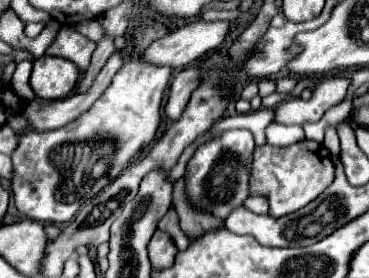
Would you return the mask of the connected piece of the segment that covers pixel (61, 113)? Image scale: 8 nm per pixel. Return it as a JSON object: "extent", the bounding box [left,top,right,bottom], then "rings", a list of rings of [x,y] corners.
{"extent":[23,52,123,130],"rings":[[[115,52],[107,60],[107,64],[101,68],[101,72],[95,76],[95,80],[87,92],[77,92],[77,94],[71,94],[63,100],[45,102],[45,104],[33,100],[33,102],[25,104],[25,110],[23,110],[25,118],[29,120],[29,124],[35,130],[55,130],[55,128],[65,126],[67,122],[75,120],[77,116],[81,116],[85,110],[89,110],[93,106],[93,102],[111,84],[111,78],[121,68],[121,64],[123,64],[123,54]]]}

